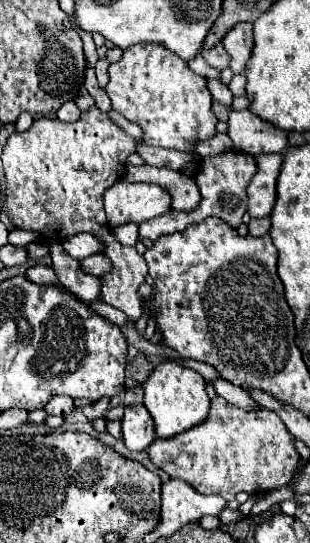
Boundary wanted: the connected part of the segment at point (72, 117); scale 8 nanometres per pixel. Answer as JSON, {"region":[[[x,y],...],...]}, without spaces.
{"region":[[[67,101],[63,103],[59,109],[57,109],[57,119],[63,121],[63,123],[71,123],[71,121],[77,121],[81,115],[79,107],[73,103],[73,101]]]}

